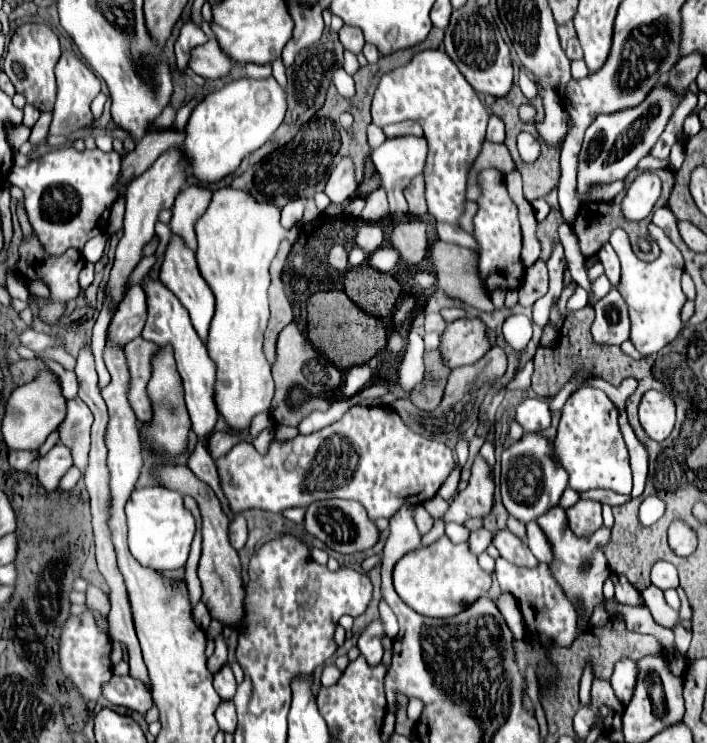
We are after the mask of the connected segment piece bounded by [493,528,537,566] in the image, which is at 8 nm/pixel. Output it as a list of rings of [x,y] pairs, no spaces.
[[[507,528],[493,532],[493,546],[499,550],[501,558],[517,566],[535,566],[537,564],[535,556],[531,556],[531,550],[523,544],[523,540],[519,540]]]

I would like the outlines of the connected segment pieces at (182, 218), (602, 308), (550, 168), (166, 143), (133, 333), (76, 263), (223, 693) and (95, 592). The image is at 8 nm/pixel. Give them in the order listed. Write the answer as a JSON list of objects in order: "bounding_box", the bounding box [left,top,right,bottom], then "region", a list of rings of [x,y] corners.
[{"bounding_box":[171,186,211,252],"region":[[[201,186],[185,188],[175,204],[173,204],[173,218],[171,218],[171,232],[179,236],[185,246],[197,252],[197,236],[195,236],[195,222],[205,214],[211,200],[211,192]]]},{"bounding_box":[591,288,631,346],"region":[[[611,288],[611,292],[603,300],[599,300],[593,308],[595,308],[595,320],[591,326],[593,340],[597,344],[615,344],[615,346],[623,344],[629,338],[631,330],[629,308],[623,296],[619,296],[619,292]]]},{"bounding_box":[517,146,561,200],"region":[[[541,146],[541,156],[533,164],[521,162],[517,166],[519,174],[523,176],[523,192],[527,200],[547,196],[559,182],[559,152],[561,148],[547,148]]]},{"bounding_box":[115,128,183,198],"region":[[[167,128],[153,136],[145,136],[139,142],[139,146],[135,146],[135,150],[129,152],[127,156],[123,156],[123,160],[121,160],[121,176],[119,176],[119,184],[115,184],[117,198],[125,196],[129,184],[139,174],[143,174],[161,156],[161,152],[177,148],[181,142],[183,142],[183,130],[175,132],[175,130]]]},{"bounding_box":[109,284,147,344],"region":[[[133,284],[123,302],[117,306],[117,312],[111,320],[109,326],[109,334],[115,342],[119,344],[127,344],[133,338],[141,336],[143,324],[145,324],[145,316],[147,316],[147,306],[145,306],[145,292],[139,284]]]},{"bounding_box":[17,236,85,322],"region":[[[31,236],[29,240],[23,240],[21,244],[21,260],[19,260],[19,266],[17,266],[17,272],[27,278],[27,280],[35,280],[35,278],[41,278],[49,290],[51,290],[51,300],[49,302],[39,302],[39,308],[41,308],[41,316],[47,320],[47,322],[55,322],[61,314],[63,314],[63,306],[67,300],[73,300],[79,296],[81,288],[79,288],[79,282],[77,282],[77,276],[81,272],[81,268],[85,266],[85,258],[81,256],[79,250],[67,250],[63,256],[49,256],[39,242],[33,242],[35,236]]]},{"bounding_box":[213,664,237,700],"region":[[[229,664],[221,666],[221,670],[215,674],[215,678],[213,678],[213,686],[215,686],[217,694],[219,694],[223,700],[231,700],[231,698],[235,696],[235,688],[237,688],[237,684],[235,684],[235,676],[233,676]]]},{"bounding_box":[87,586,109,614],"region":[[[89,586],[87,588],[87,604],[91,608],[97,608],[101,614],[107,614],[109,612],[109,602],[107,602],[105,594],[99,588],[95,588],[95,586]]]}]

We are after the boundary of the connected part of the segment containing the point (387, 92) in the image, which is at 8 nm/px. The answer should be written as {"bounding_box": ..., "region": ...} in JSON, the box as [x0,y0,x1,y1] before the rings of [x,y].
{"bounding_box":[371,50,489,226],"region":[[[423,50],[409,64],[385,74],[375,92],[371,116],[377,126],[401,120],[415,120],[423,126],[429,142],[425,168],[429,214],[437,222],[459,226],[459,216],[463,216],[463,204],[467,202],[467,174],[475,156],[479,156],[479,148],[483,148],[489,114],[453,60],[443,50]]]}

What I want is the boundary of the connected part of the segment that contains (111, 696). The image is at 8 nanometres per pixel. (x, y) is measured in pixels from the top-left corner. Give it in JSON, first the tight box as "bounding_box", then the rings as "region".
{"bounding_box":[103,676,153,714],"region":[[[111,676],[111,680],[103,684],[103,698],[115,706],[123,706],[141,714],[153,706],[147,688],[131,676]]]}

